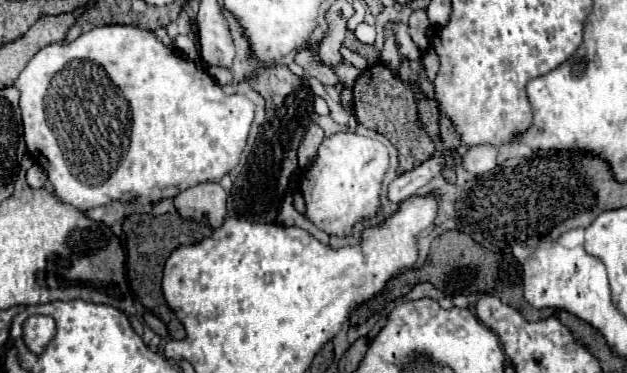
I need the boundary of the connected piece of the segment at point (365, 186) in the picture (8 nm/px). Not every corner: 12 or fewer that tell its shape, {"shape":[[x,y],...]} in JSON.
{"shape":[[325,138],[301,180],[307,218],[349,234],[377,214],[389,154]]}

